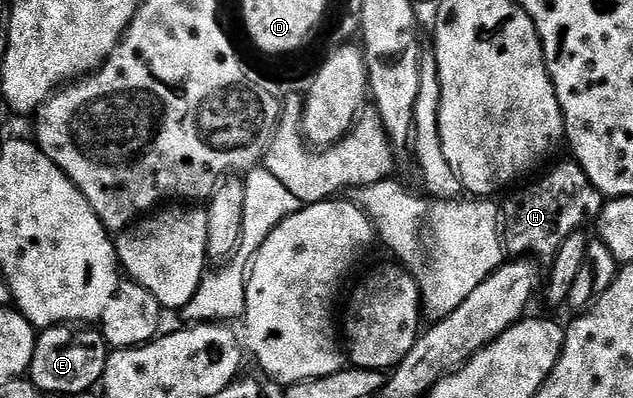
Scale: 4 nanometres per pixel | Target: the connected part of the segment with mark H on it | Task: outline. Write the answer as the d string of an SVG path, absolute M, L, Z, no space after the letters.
M567 159L556 165L545 177L525 187L521 193L513 192L508 202L502 205L502 240L504 248L513 258L535 259L555 257L561 243L571 233L600 216L602 195L590 183L583 167L575 160Z

